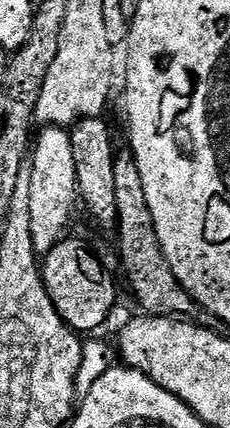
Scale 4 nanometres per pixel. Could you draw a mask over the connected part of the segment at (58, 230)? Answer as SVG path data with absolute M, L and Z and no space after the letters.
M46 126L41 129L42 134L37 135L36 143L32 148L32 162L34 158L34 170L29 171L30 179L30 221L32 222L32 242L34 248L40 254L47 254L67 235L66 227L74 216L74 207L79 207L80 193L78 191L78 178L76 176L76 158L74 147L70 141L70 132L65 127Z

